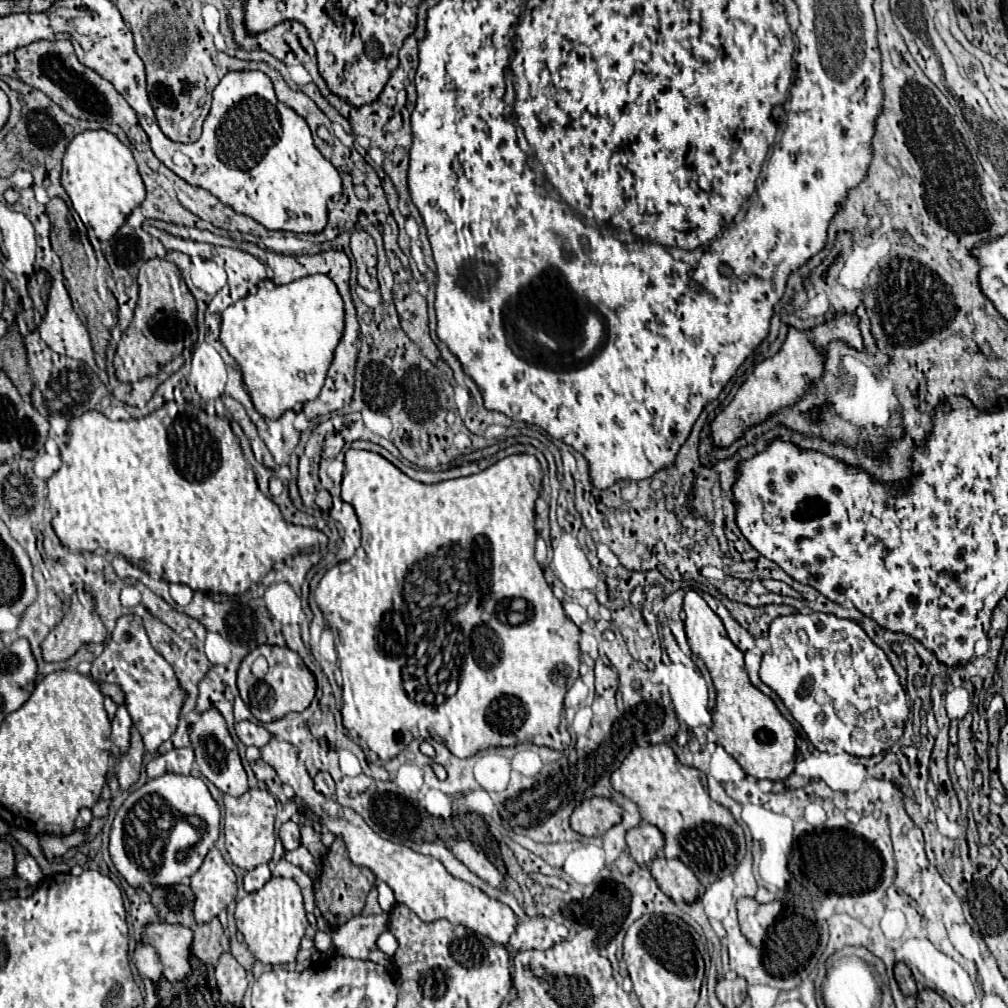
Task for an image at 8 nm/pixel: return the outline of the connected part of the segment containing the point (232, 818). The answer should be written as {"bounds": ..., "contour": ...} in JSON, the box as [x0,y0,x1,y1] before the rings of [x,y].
{"bounds":[224,789,276,869],"contour":[[[250,789],[242,797],[224,797],[224,833],[226,833],[226,849],[234,865],[240,869],[254,869],[256,865],[270,863],[274,853],[274,817],[276,817],[276,801],[268,791]]]}

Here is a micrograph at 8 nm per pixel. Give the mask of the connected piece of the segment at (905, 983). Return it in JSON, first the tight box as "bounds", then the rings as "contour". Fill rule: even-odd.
{"bounds":[894,963,916,995],"contour":[[[896,963],[894,977],[896,977],[896,981],[898,981],[904,995],[916,995],[916,983],[914,983],[912,971],[904,963]]]}

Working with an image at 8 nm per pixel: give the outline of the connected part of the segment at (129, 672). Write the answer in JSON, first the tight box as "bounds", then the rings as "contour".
{"bounds":[92,613,188,753],"contour":[[[128,613],[116,621],[110,643],[104,645],[102,655],[98,655],[92,663],[92,677],[114,683],[126,693],[126,709],[144,739],[146,751],[156,753],[158,747],[174,735],[188,693],[180,687],[174,669],[152,649],[142,625],[142,617]]]}

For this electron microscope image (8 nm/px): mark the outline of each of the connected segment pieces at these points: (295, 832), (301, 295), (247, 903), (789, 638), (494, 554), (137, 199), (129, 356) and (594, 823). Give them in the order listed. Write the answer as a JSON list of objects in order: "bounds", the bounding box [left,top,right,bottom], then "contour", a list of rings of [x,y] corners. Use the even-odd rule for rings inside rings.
[{"bounds":[278,821,300,851],"contour":[[[286,821],[280,827],[278,835],[280,835],[280,841],[282,841],[286,851],[292,851],[292,849],[296,849],[300,845],[300,829],[298,829],[298,825],[294,821]]]},{"bounds":[220,275,344,419],"contour":[[[308,275],[288,285],[276,285],[272,289],[258,287],[256,293],[242,297],[222,313],[220,341],[228,353],[236,359],[242,371],[242,379],[254,401],[254,407],[268,419],[278,419],[284,411],[296,409],[302,403],[316,399],[326,371],[332,363],[334,349],[344,329],[344,305],[334,281],[326,275]]]},{"bounds":[234,877,306,963],"contour":[[[272,877],[260,891],[248,893],[238,901],[234,911],[236,927],[244,935],[248,949],[262,963],[292,963],[300,949],[300,941],[306,931],[306,911],[302,893],[296,881],[284,877]]]},{"bounds":[760,613,908,757],"contour":[[[792,613],[792,615],[780,615],[776,617],[772,623],[770,623],[770,631],[768,631],[768,641],[770,641],[770,653],[766,653],[762,657],[762,665],[760,665],[760,679],[778,693],[778,697],[784,701],[784,705],[788,707],[788,711],[792,713],[792,717],[802,725],[804,733],[808,735],[808,739],[812,741],[812,745],[818,749],[818,751],[830,751],[832,747],[840,747],[844,749],[846,753],[850,755],[856,755],[856,757],[870,757],[870,755],[878,755],[880,751],[886,751],[890,749],[900,737],[902,737],[902,731],[904,731],[904,725],[906,725],[906,719],[908,719],[908,699],[906,699],[906,693],[900,685],[900,679],[890,663],[890,659],[886,657],[886,653],[864,633],[864,629],[852,621],[852,619],[838,619],[836,615],[832,613]]]},{"bounds":[314,449,580,761],"contour":[[[348,449],[346,451],[346,469],[341,483],[341,499],[350,503],[362,525],[362,551],[366,557],[352,557],[334,565],[318,583],[314,599],[324,613],[330,629],[338,633],[336,651],[342,675],[348,677],[354,693],[354,705],[358,719],[346,719],[346,727],[356,731],[360,739],[366,741],[370,751],[374,751],[382,761],[396,757],[414,738],[431,737],[434,741],[444,743],[450,753],[456,757],[472,757],[480,749],[498,747],[498,745],[516,745],[516,743],[534,743],[544,745],[556,751],[562,751],[558,723],[562,713],[562,701],[572,685],[578,679],[580,665],[580,629],[566,617],[562,603],[554,597],[550,585],[542,575],[542,567],[534,557],[534,501],[538,499],[542,487],[542,469],[534,455],[512,455],[494,463],[492,467],[450,481],[440,481],[434,485],[418,483],[394,467],[388,459],[378,453],[366,450]],[[426,633],[426,647],[422,647],[422,665],[416,659],[416,649],[420,639]],[[448,685],[456,685],[456,691],[446,693]]]},{"bounds":[62,129,146,241],"contour":[[[106,129],[84,131],[70,141],[62,159],[62,187],[70,195],[82,223],[92,227],[100,241],[108,241],[146,195],[132,151]]]},{"bounds":[113,259,196,383],"contour":[[[150,259],[140,267],[138,273],[140,299],[134,309],[132,325],[122,333],[113,364],[115,374],[121,382],[132,383],[144,375],[156,375],[170,359],[182,353],[186,335],[192,333],[192,345],[196,343],[196,299],[188,291],[176,265],[166,259]]]},{"bounds":[570,797,622,837],"contour":[[[592,797],[592,799],[584,799],[574,809],[570,817],[570,825],[580,835],[600,837],[620,819],[622,819],[622,807],[616,801],[606,797]]]}]

